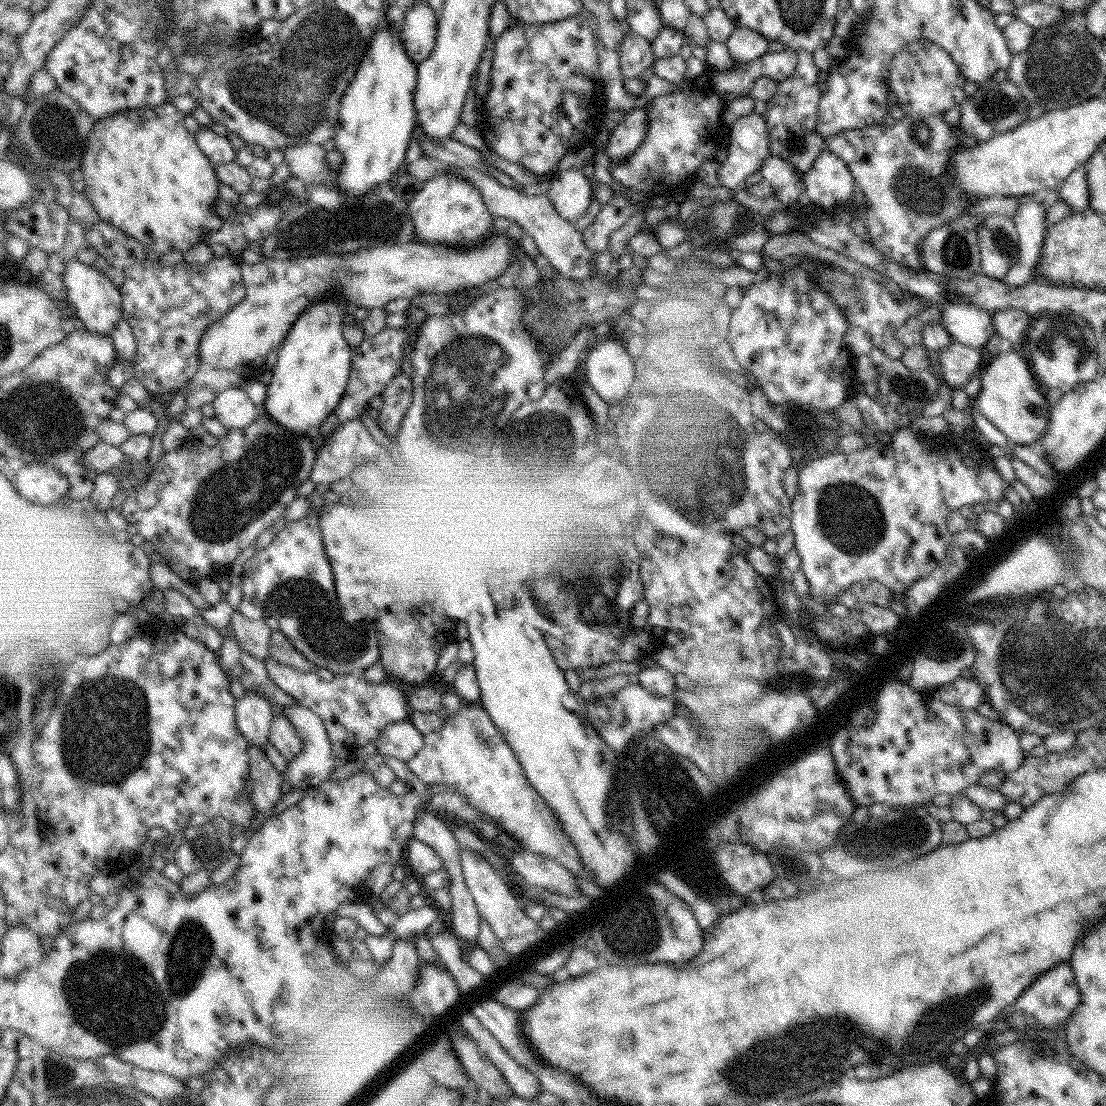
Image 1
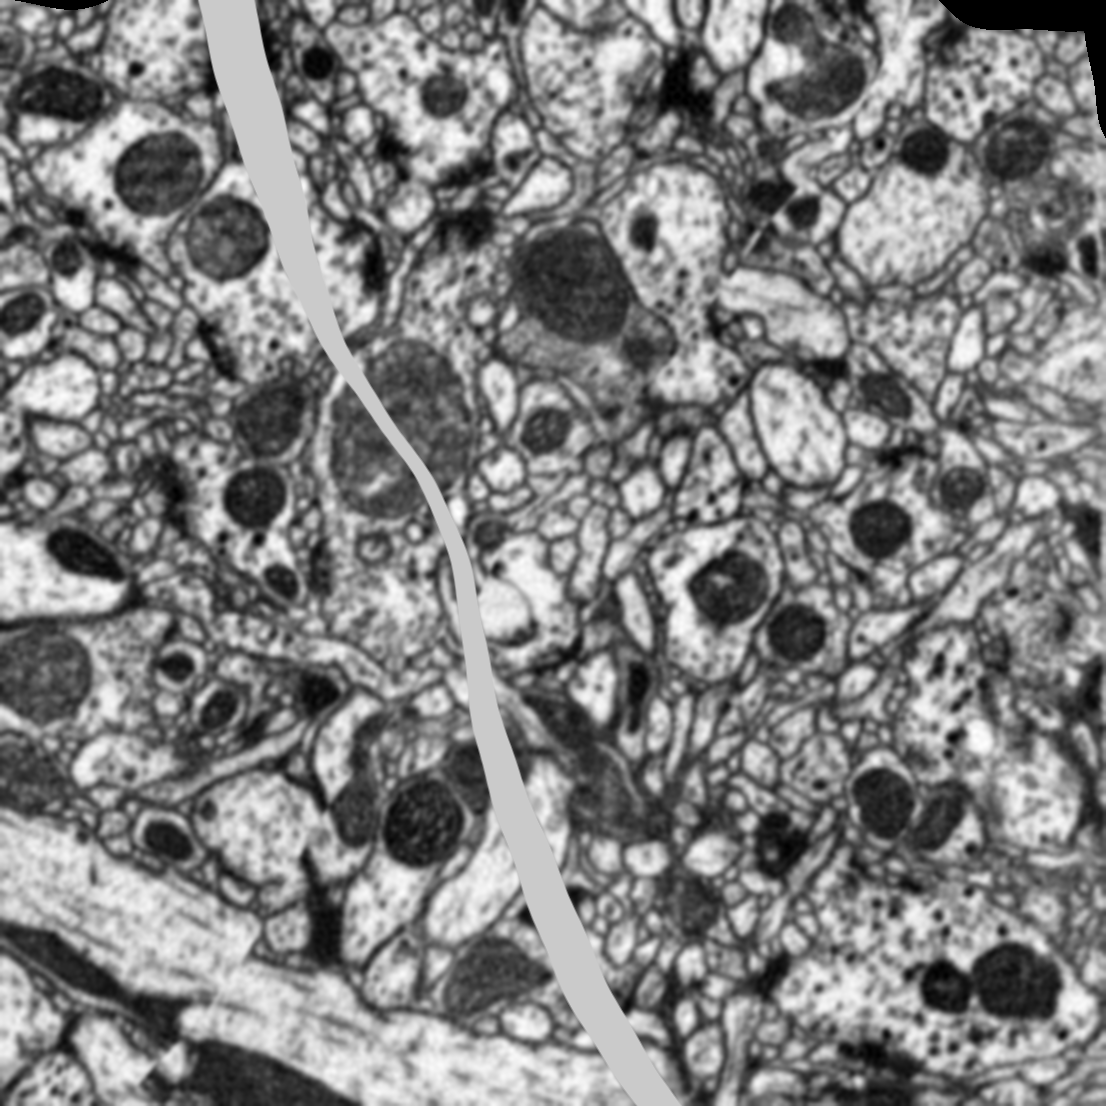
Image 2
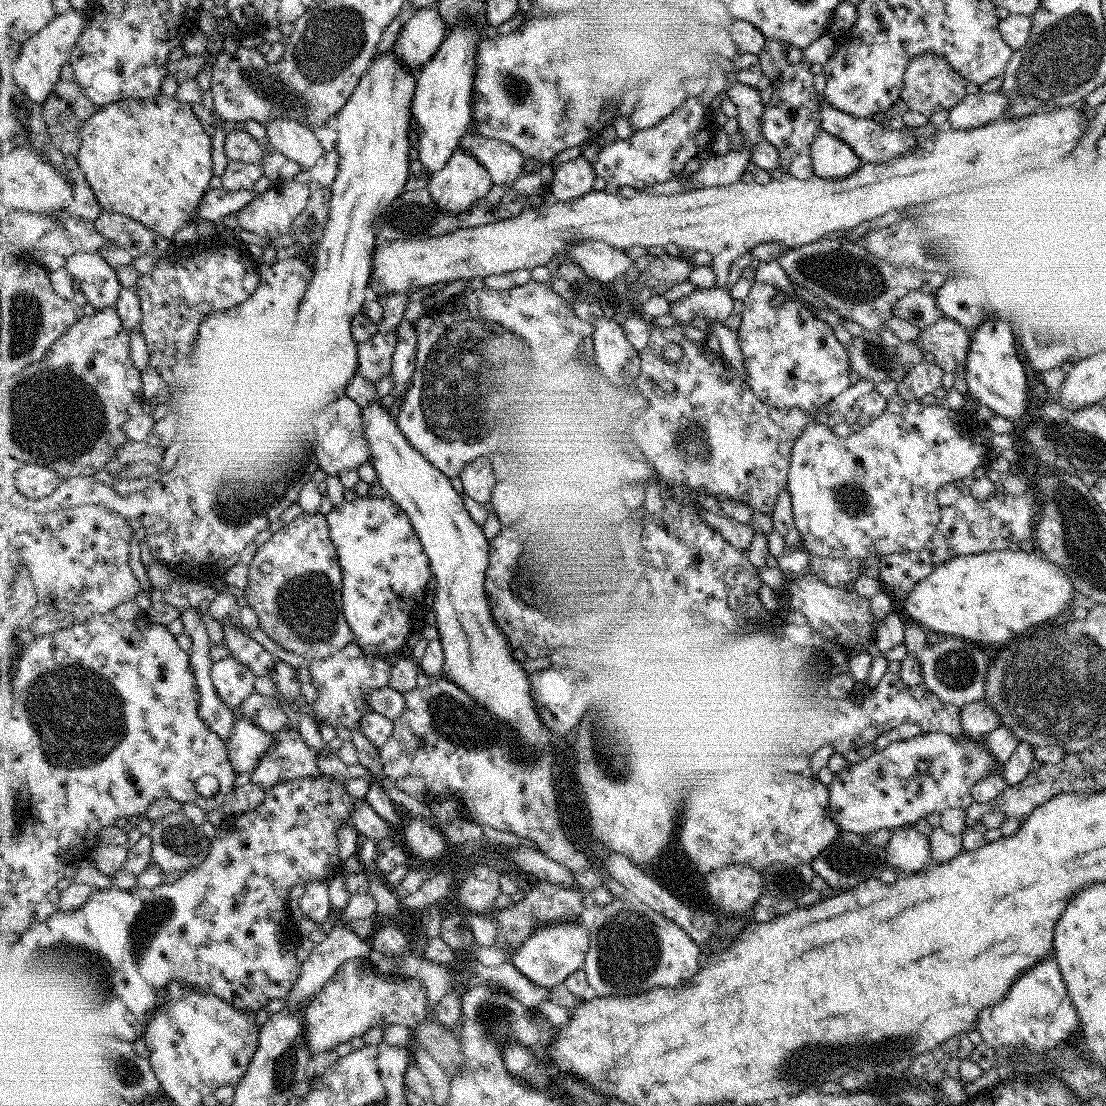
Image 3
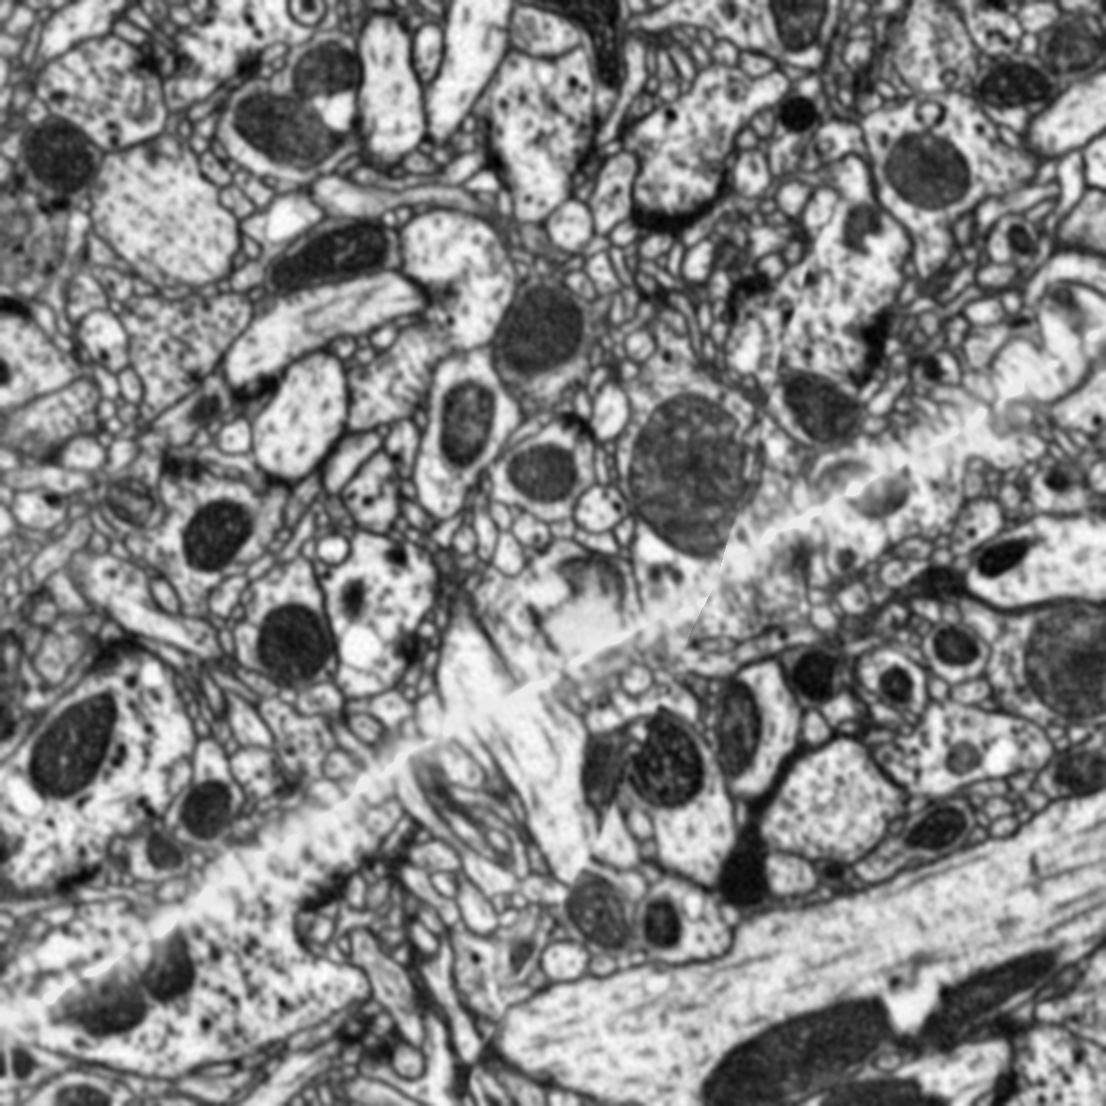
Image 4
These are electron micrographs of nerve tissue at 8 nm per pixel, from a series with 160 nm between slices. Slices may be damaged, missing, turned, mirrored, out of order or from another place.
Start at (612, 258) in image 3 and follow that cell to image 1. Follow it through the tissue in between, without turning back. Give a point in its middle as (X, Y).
(558, 239)

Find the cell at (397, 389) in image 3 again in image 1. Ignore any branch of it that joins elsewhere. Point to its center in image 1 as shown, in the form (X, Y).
(399, 398)

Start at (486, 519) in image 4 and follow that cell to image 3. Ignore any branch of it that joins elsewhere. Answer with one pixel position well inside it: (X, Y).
(479, 478)

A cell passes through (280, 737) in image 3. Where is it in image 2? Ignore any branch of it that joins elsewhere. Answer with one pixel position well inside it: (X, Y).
(858, 677)

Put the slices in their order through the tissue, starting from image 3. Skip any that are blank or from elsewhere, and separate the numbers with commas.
3, 1, 4, 2

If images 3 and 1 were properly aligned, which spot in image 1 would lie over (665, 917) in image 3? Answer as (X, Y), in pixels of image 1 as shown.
(657, 889)

